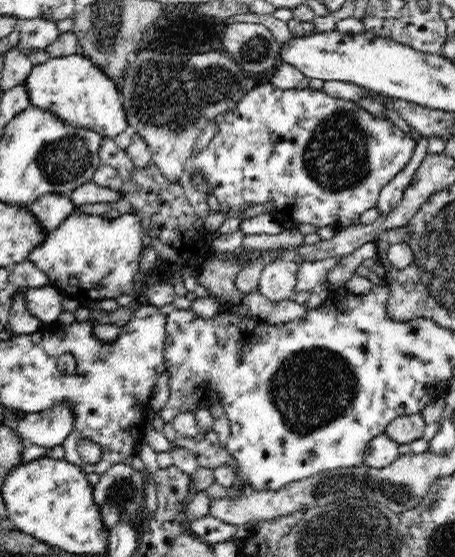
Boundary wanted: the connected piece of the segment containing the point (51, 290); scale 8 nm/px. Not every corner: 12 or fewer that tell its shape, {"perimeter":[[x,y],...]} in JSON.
{"perimeter":[[53,286],[26,290],[26,308],[44,325],[64,317]]}

